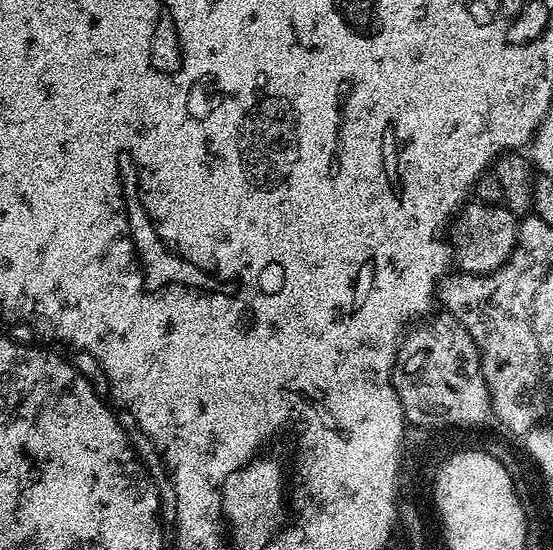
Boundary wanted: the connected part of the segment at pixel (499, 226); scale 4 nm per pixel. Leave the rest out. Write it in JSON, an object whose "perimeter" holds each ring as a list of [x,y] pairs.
{"perimeter":[[[472,200],[463,206],[449,229],[449,241],[453,246],[453,257],[458,268],[465,273],[492,273],[511,258],[517,243],[519,221],[506,204],[484,204]]]}

